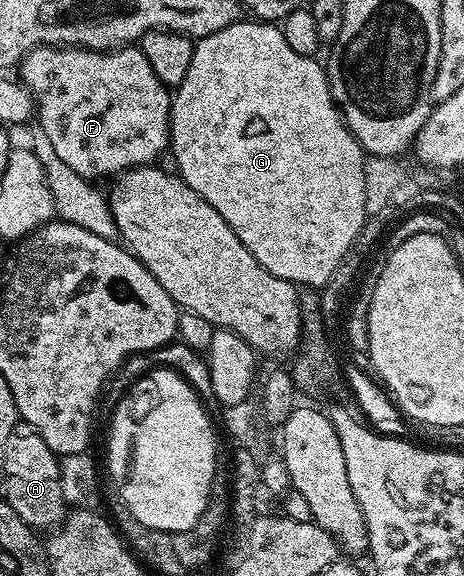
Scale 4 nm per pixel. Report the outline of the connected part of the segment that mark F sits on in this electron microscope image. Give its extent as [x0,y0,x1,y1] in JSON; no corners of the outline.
[20,46,172,182]

